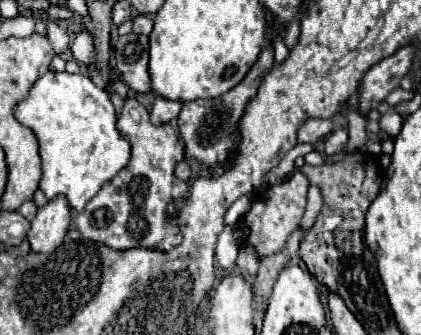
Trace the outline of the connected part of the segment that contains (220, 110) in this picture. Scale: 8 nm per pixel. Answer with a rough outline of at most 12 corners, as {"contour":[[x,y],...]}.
{"contour":[[269,43],[245,79],[183,103],[185,155],[213,177],[233,167],[239,123],[273,67]]}

